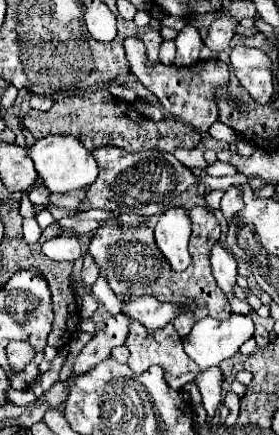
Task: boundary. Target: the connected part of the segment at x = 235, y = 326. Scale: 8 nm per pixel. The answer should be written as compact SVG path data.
M231 315L225 321L205 317L197 321L191 333L183 339L185 353L199 365L209 369L225 359L231 359L239 347L251 339L255 325L249 315Z

